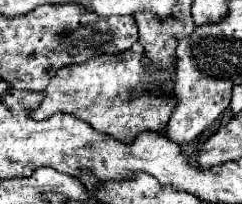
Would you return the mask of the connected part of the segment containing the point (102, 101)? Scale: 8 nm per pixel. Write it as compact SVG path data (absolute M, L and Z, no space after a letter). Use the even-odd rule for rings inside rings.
M127 50L123 52L123 60L113 58L111 54L101 54L89 58L85 64L73 64L61 68L51 80L49 86L43 90L45 98L33 110L35 120L45 120L57 112L73 114L79 120L85 120L95 130L109 134L121 142L131 142L139 132L151 130L159 132L167 128L167 120L171 118L173 108L177 106L175 96L165 94L143 94L135 100L127 102L127 96L131 94L131 88L139 82L139 76L145 74L143 56Z

